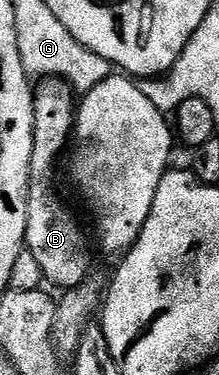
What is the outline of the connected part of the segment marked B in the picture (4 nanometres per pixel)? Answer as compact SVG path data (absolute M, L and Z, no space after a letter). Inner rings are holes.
M46 78L39 84L42 85L33 89L34 137L30 158L30 201L26 215L24 248L36 257L36 262L40 262L40 270L47 285L55 284L58 290L69 290L84 282L92 272L86 236L82 233L77 218L70 213L69 206L58 197L58 192L54 189L54 167L58 164L58 155L67 151L72 140L76 96L69 84L57 78Z

